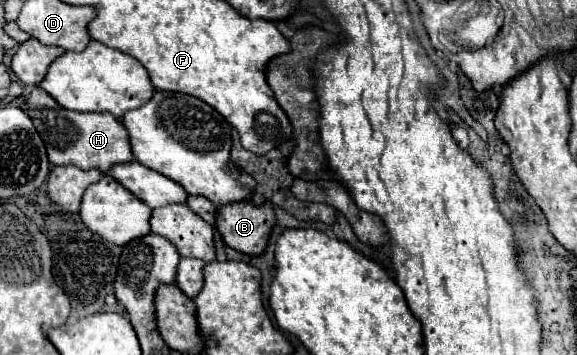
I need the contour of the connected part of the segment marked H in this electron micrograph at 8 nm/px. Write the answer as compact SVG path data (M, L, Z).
M38 86L28 94L26 104L22 104L22 108L26 110L38 134L42 136L52 164L74 164L78 168L98 168L106 172L110 166L118 162L134 160L128 132L122 126L122 122L112 114L82 114L66 110L58 106L58 102L52 100Z

